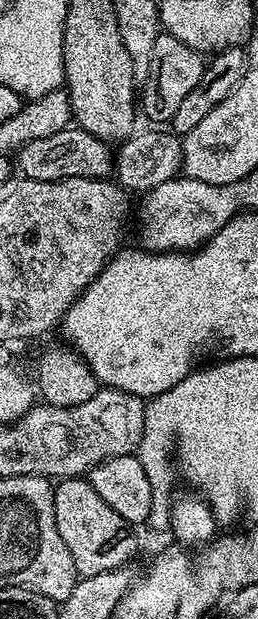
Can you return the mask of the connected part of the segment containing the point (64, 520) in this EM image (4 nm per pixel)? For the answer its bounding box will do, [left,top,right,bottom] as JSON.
[54,478,139,577]

